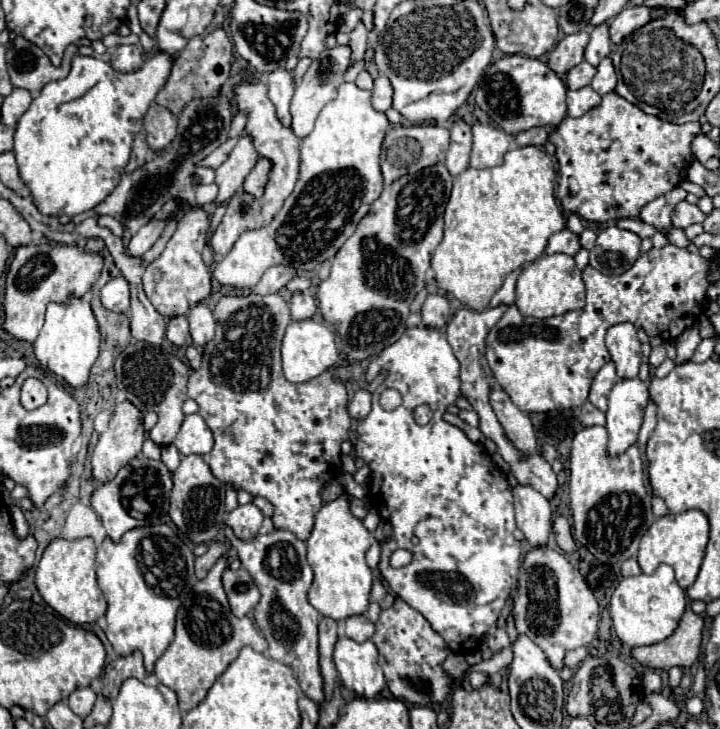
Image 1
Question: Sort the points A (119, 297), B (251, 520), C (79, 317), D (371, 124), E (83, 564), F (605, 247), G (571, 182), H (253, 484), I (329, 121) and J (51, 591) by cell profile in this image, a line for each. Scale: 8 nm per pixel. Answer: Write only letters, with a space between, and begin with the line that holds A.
A
B
C
D I
E J
F
G
H

